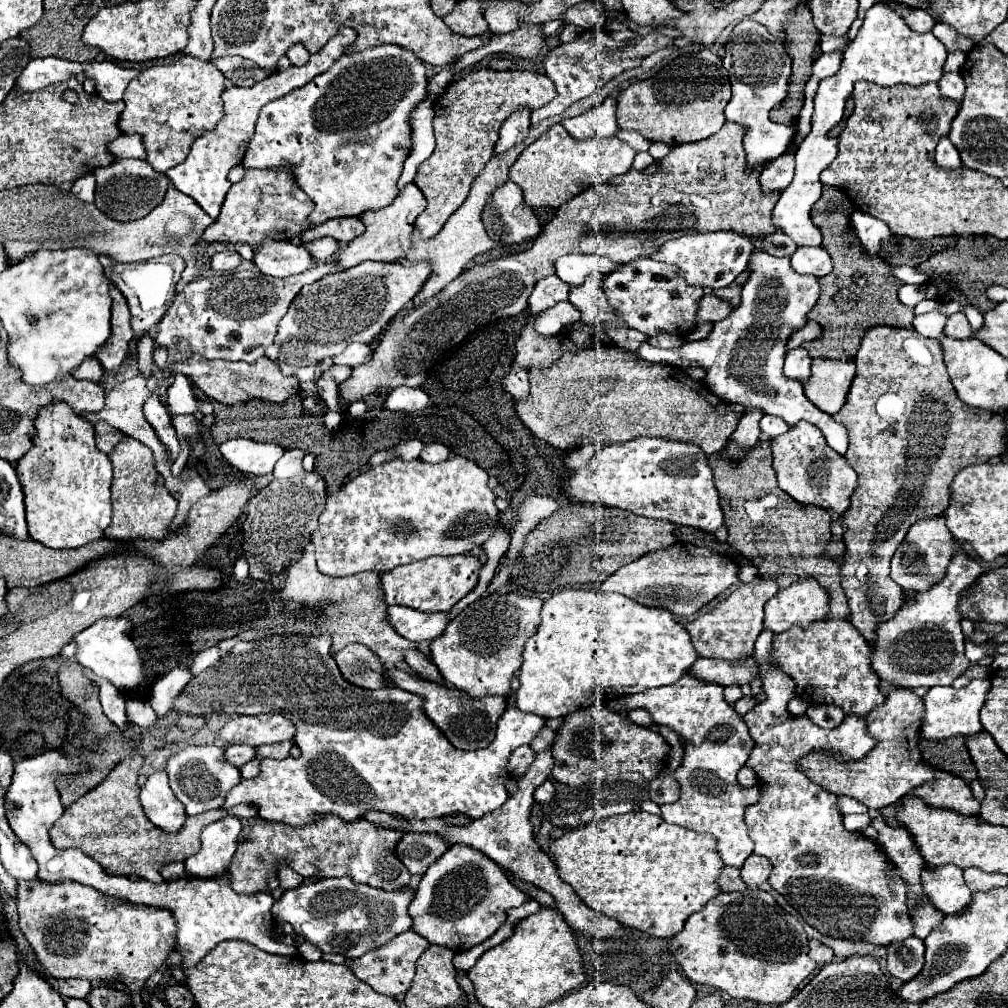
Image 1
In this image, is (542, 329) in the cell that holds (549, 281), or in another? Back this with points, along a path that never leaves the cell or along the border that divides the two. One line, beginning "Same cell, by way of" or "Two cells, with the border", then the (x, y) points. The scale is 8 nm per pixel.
Two cells, with the border (535, 315), (539, 314), (540, 312), (543, 312), (544, 310), (547, 310), (548, 308), (551, 308), (552, 306), (555, 306), (558, 302), (569, 301)

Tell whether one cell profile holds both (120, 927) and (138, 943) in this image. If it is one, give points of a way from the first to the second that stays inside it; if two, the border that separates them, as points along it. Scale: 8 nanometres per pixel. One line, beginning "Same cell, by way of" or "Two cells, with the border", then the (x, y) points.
Same cell, by way of (134, 930)

